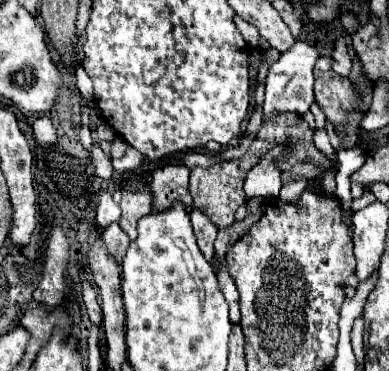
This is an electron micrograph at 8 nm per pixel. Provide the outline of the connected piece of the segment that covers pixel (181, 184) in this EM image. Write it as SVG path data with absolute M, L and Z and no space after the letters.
M176 164L176 166L164 166L158 168L152 180L152 192L154 192L154 208L164 210L168 208L174 200L182 200L188 210L192 210L192 198L188 192L190 184L190 168Z

